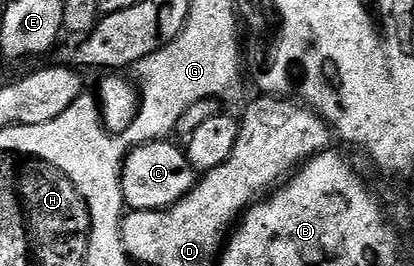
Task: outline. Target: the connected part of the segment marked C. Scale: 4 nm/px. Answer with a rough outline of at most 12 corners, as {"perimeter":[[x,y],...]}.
{"perimeter":[[180,146],[134,147],[121,167],[129,211],[162,211],[198,178]]}

